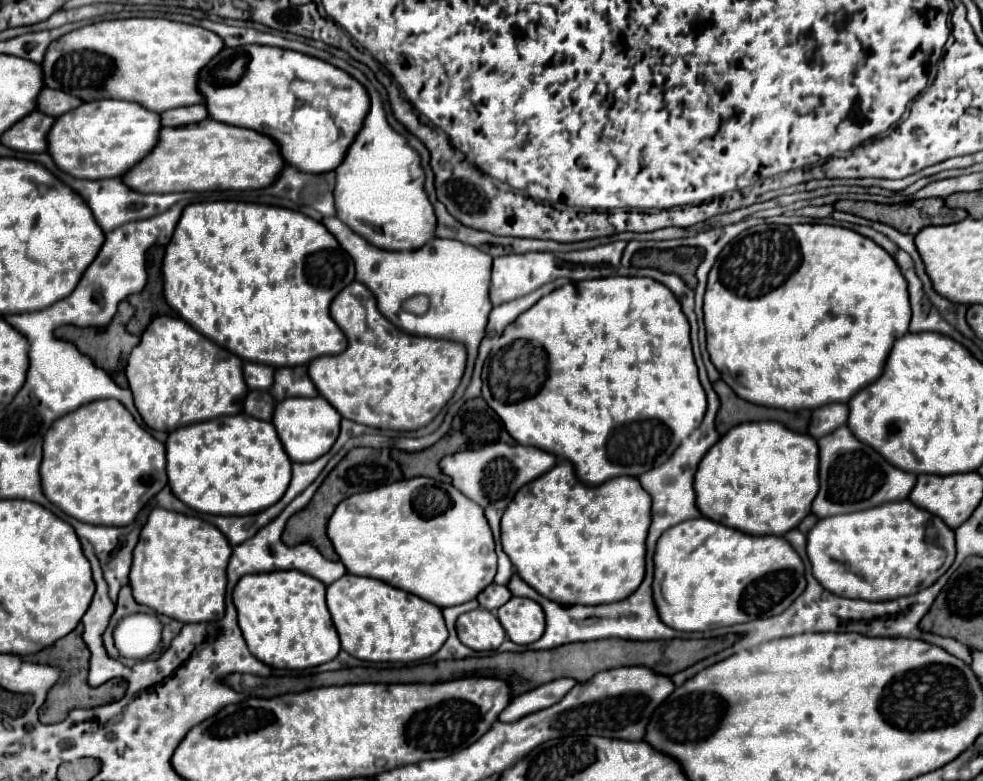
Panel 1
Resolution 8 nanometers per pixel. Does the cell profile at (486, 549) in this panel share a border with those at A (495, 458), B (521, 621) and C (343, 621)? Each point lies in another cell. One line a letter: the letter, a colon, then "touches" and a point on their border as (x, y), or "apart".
A: touches (470, 498)
B: apart
C: touches (398, 587)

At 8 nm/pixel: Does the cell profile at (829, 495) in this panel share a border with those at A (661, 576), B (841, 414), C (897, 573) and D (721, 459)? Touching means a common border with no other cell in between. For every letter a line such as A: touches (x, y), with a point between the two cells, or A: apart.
A: apart
B: touches (832, 432)
C: touches (863, 509)
D: touches (818, 475)

